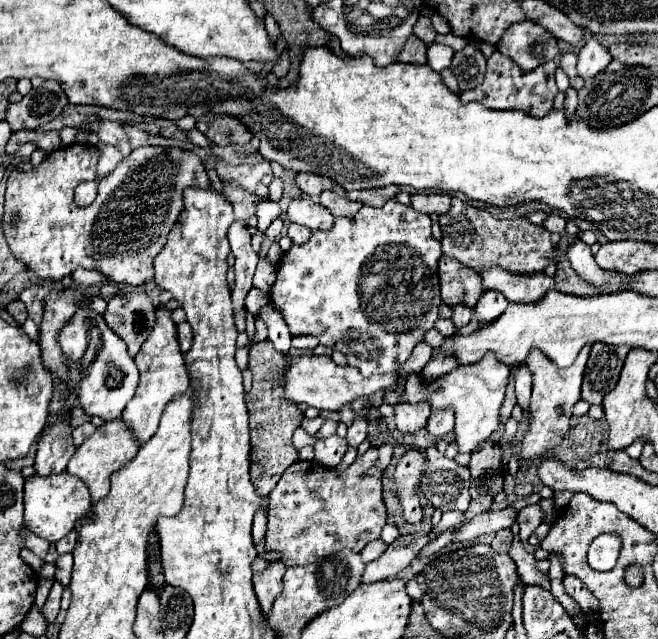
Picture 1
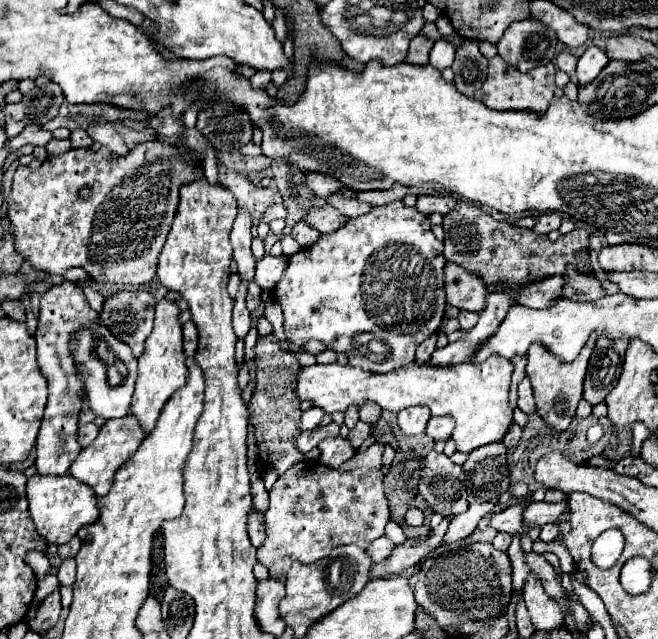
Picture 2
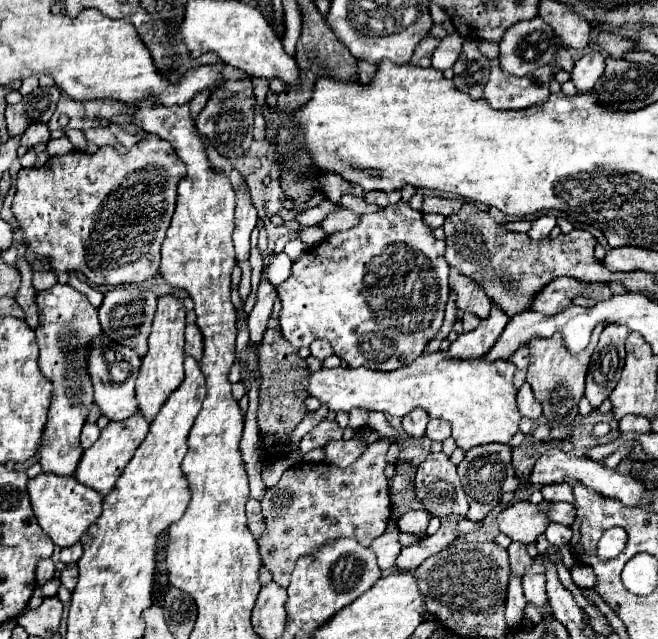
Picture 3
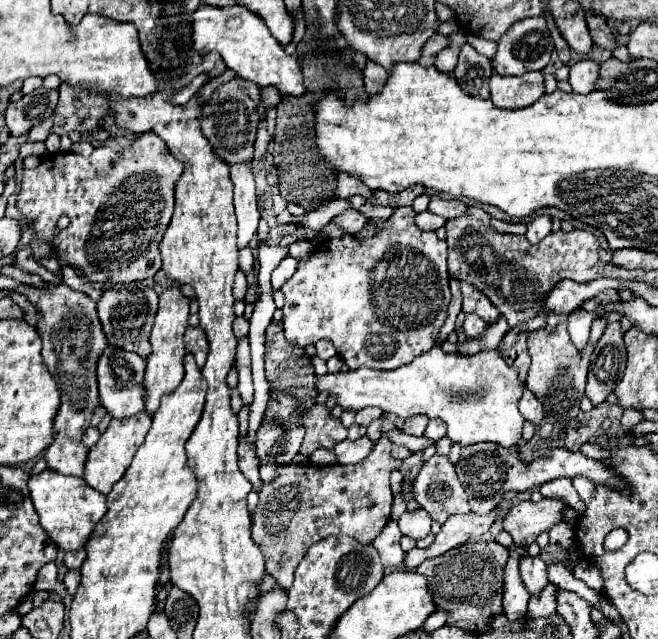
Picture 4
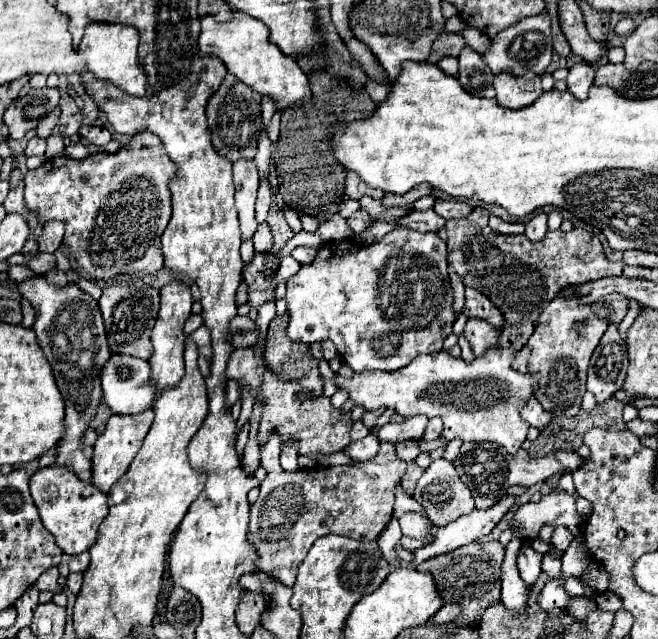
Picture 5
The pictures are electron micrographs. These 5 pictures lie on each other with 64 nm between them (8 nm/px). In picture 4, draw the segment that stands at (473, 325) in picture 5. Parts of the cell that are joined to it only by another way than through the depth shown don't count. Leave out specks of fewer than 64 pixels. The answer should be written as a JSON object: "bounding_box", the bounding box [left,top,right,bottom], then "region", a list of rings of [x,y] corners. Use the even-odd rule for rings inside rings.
{"bounding_box":[464,316,488,338],"region":[[[466,316],[464,322],[464,332],[468,338],[480,338],[484,334],[484,326],[488,326],[484,320],[480,320],[480,316]]]}

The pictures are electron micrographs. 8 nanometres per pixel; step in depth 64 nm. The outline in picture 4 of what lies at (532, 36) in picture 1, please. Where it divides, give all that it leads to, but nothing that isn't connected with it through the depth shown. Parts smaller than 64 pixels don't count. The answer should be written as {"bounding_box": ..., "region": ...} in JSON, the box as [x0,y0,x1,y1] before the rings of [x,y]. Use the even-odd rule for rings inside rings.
{"bounding_box":[490,16,554,76],"region":[[[544,16],[524,18],[524,20],[516,22],[516,24],[512,24],[512,26],[502,34],[502,38],[498,40],[496,54],[494,54],[494,58],[492,58],[490,62],[492,62],[494,72],[498,72],[498,74],[522,76],[524,72],[530,72],[530,70],[544,70],[546,64],[550,62],[552,50],[554,50],[554,42],[552,42],[552,38],[550,38],[546,18],[544,18]]]}

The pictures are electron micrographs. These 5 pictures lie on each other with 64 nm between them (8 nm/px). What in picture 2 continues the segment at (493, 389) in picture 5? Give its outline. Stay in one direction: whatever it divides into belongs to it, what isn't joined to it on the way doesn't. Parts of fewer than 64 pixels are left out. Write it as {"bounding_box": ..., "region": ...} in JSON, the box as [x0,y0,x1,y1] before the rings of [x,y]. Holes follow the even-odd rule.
{"bounding_box":[296,356,514,452],"region":[[[490,356],[486,362],[464,362],[456,366],[434,366],[432,362],[424,362],[422,366],[418,362],[408,364],[406,368],[392,370],[386,374],[376,374],[376,372],[366,372],[362,368],[354,366],[340,366],[340,364],[314,364],[314,366],[304,366],[298,374],[298,384],[296,384],[296,394],[300,400],[312,400],[314,406],[322,408],[324,412],[346,412],[348,406],[356,404],[362,406],[366,400],[376,402],[382,410],[390,410],[398,414],[400,410],[408,406],[428,406],[432,416],[452,416],[456,426],[454,426],[454,442],[458,452],[472,452],[474,448],[480,448],[484,444],[492,442],[502,442],[510,426],[514,424],[514,408],[508,404],[508,390],[510,390],[510,378],[512,378],[514,366],[510,360],[504,360],[500,356]]]}

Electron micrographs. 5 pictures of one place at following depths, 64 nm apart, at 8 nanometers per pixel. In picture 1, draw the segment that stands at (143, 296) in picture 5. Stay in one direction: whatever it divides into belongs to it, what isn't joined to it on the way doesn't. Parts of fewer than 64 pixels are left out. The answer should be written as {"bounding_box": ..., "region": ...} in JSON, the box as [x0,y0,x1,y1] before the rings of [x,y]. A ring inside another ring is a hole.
{"bounding_box":[104,292,156,358],"region":[[[140,292],[116,294],[110,298],[108,308],[104,312],[104,320],[112,332],[116,332],[126,344],[128,352],[134,358],[152,332],[156,306],[154,302]]]}

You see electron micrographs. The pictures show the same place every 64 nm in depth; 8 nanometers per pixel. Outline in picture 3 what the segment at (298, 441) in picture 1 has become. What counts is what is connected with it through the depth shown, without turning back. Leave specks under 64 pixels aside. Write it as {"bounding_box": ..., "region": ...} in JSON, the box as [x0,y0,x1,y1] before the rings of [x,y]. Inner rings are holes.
{"bounding_box":[300,420,342,454],"region":[[[320,420],[300,442],[300,454],[306,454],[314,448],[324,448],[330,440],[338,440],[342,438],[342,430],[336,424],[336,420]]]}

